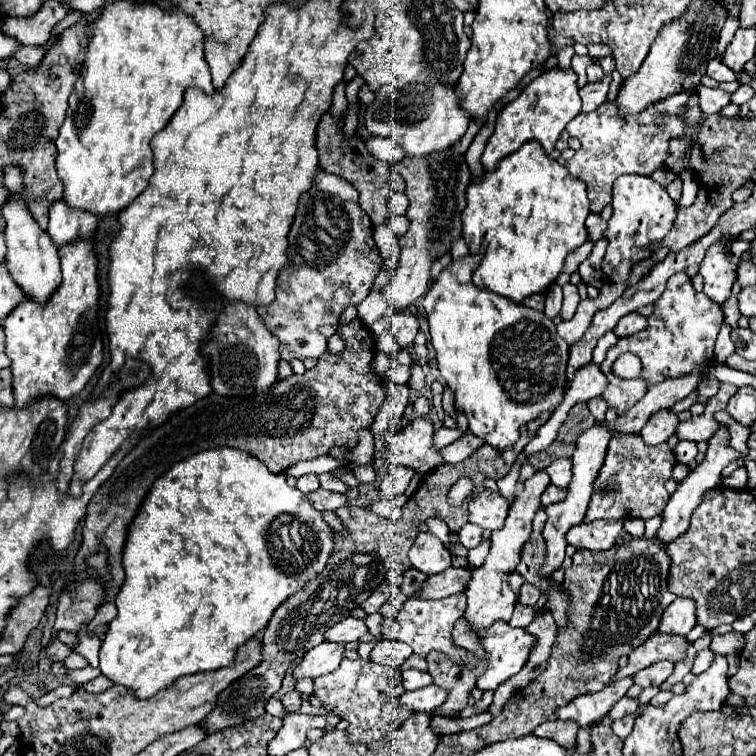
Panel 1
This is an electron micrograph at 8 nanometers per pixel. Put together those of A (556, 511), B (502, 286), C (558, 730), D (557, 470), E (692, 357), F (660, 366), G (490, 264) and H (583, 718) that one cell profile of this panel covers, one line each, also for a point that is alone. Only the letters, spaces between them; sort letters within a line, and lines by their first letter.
A
B G
C
D
E F
H

